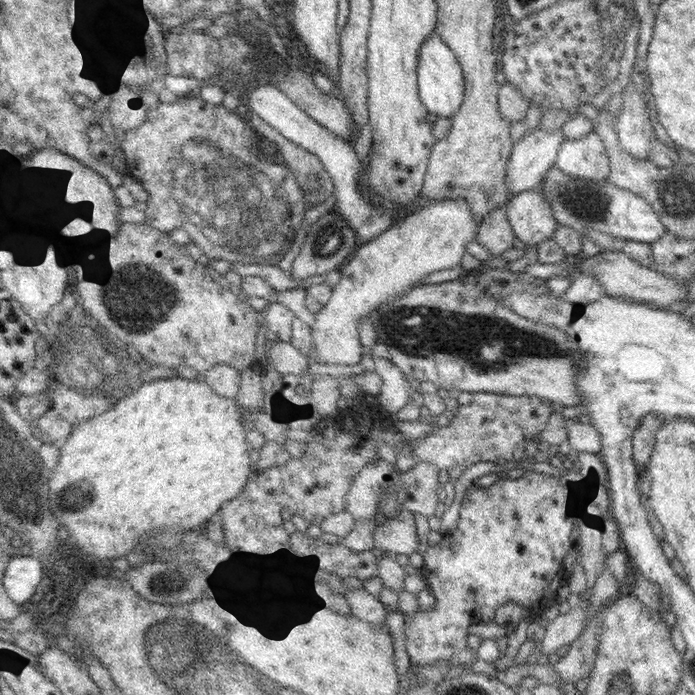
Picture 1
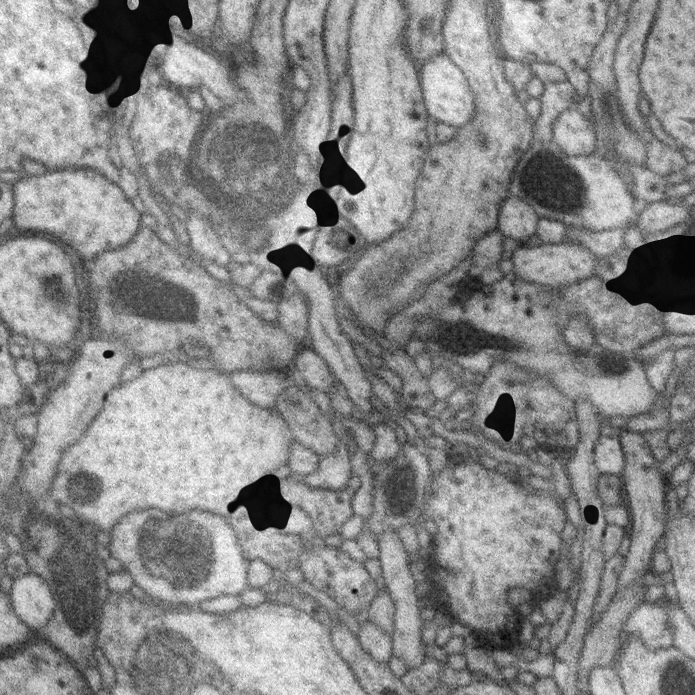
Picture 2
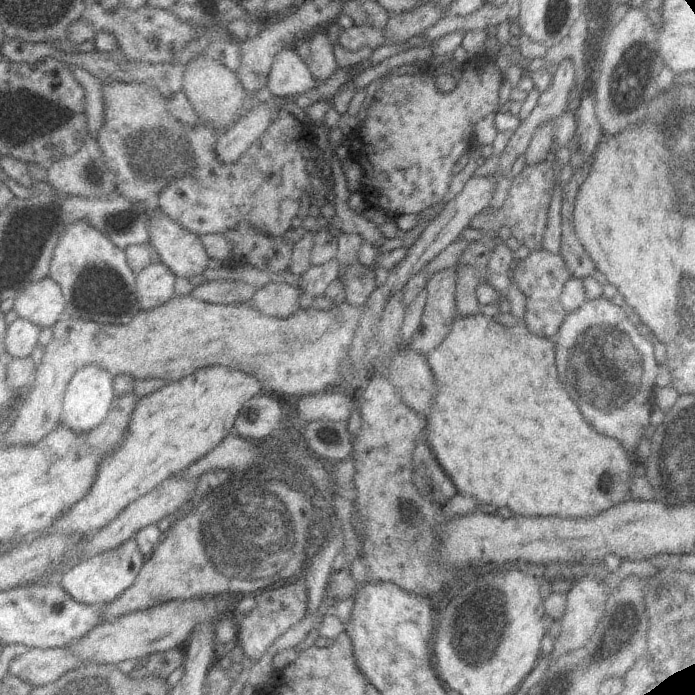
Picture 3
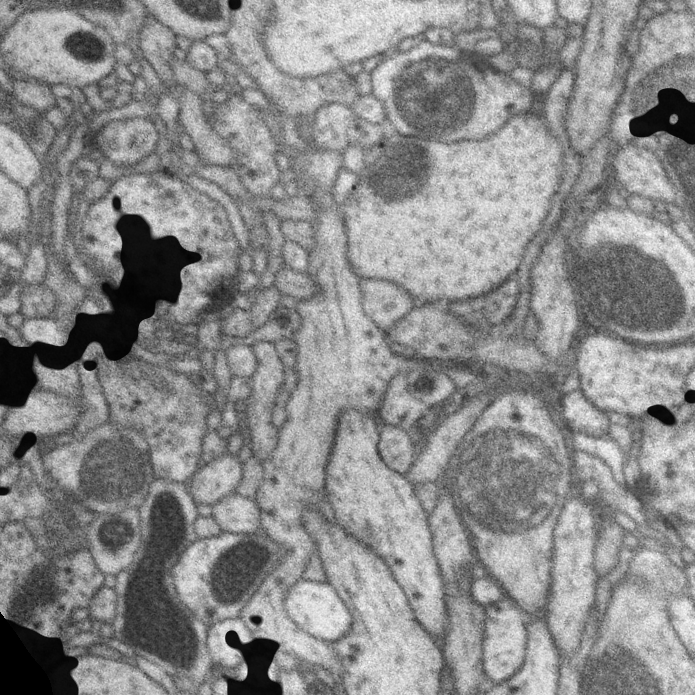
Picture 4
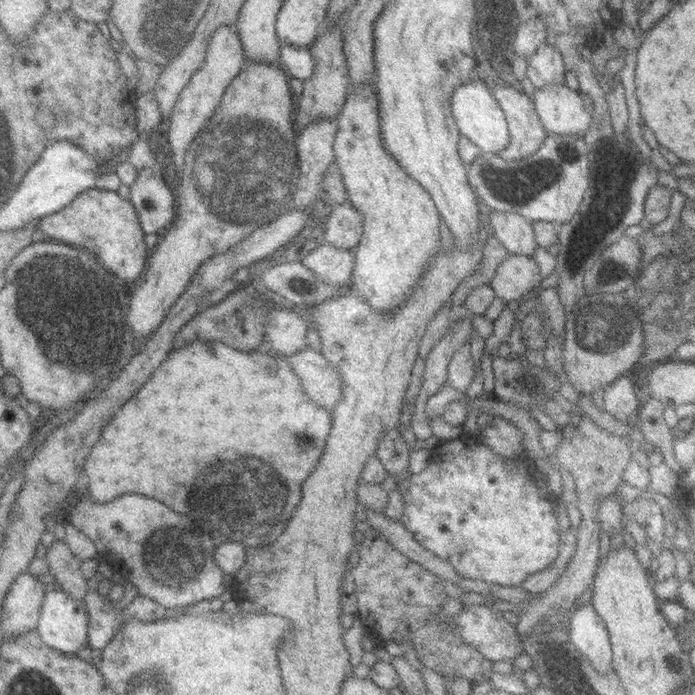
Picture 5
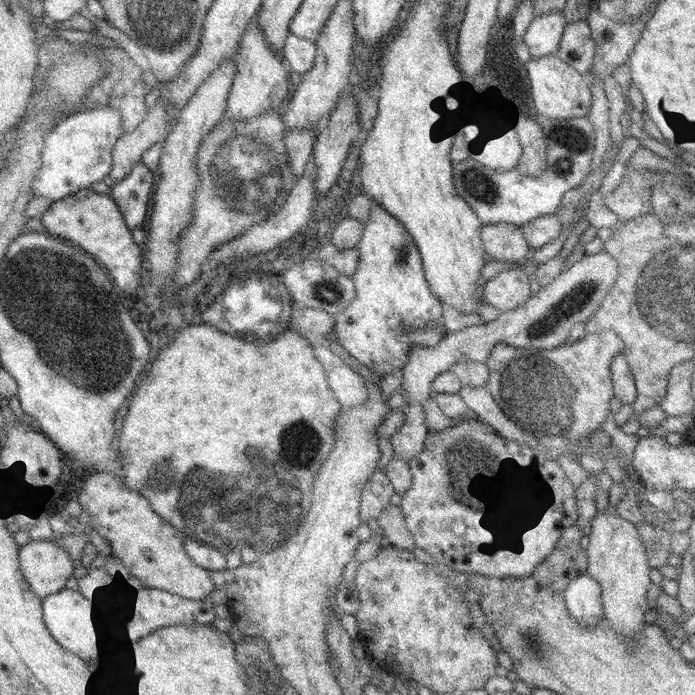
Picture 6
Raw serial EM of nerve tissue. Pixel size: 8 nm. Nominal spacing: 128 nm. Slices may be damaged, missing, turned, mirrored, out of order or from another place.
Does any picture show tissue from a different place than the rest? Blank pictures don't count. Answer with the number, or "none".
none

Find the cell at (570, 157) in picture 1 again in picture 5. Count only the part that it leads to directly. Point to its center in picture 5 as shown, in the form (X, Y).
(563, 111)

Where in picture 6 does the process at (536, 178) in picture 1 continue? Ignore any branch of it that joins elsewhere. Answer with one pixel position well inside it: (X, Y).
(543, 37)

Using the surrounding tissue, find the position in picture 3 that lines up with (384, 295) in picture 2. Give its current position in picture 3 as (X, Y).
(281, 348)

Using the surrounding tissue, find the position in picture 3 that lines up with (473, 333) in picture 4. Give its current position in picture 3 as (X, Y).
(389, 468)

